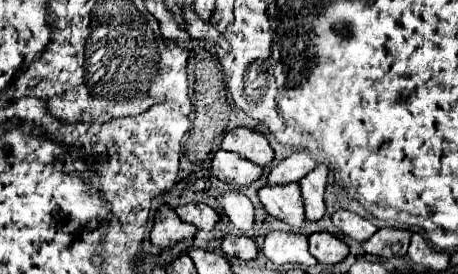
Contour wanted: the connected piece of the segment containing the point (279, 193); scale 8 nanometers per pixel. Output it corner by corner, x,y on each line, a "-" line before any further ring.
266,184
258,190
258,198
264,204
266,212
274,218
284,220
290,226
302,226
304,222
304,210
302,210
302,198
298,184
282,184
282,186
272,186

